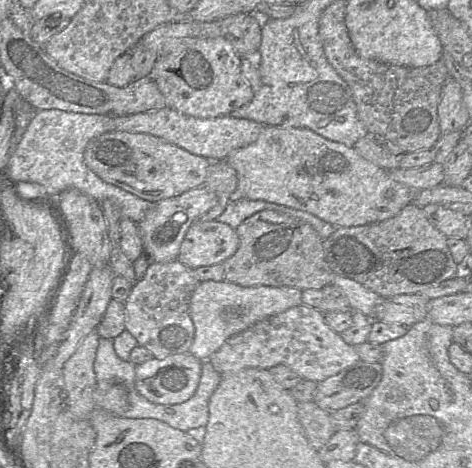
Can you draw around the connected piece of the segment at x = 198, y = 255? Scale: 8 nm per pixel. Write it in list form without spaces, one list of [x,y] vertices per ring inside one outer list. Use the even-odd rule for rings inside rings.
[[[217,220],[195,222],[187,230],[177,260],[189,268],[219,264],[240,245],[235,229]]]

